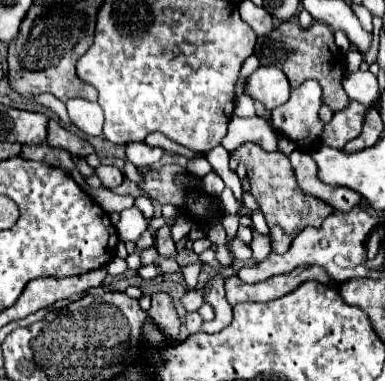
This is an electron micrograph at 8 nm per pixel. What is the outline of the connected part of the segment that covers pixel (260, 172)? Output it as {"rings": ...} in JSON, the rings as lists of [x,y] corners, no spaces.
{"rings":[[[244,143],[242,147],[238,147],[232,153],[232,157],[236,157],[238,161],[244,161],[248,167],[248,175],[250,175],[250,183],[252,183],[252,195],[254,195],[256,203],[260,205],[260,209],[266,217],[266,223],[270,227],[270,241],[272,241],[274,253],[278,253],[278,255],[286,253],[290,241],[300,233],[300,229],[320,227],[322,221],[334,213],[334,209],[328,203],[324,203],[318,197],[306,195],[298,187],[290,159],[286,155],[282,155],[280,151],[268,153],[254,143]]]}

